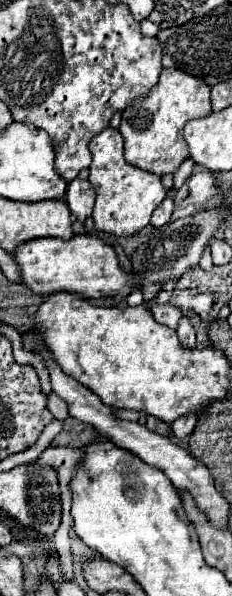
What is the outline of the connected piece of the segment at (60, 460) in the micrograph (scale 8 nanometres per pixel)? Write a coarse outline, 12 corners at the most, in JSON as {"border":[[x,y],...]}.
{"border":[[46,448],[34,464],[56,470],[62,492],[62,524],[72,526],[72,476],[82,450]]}

